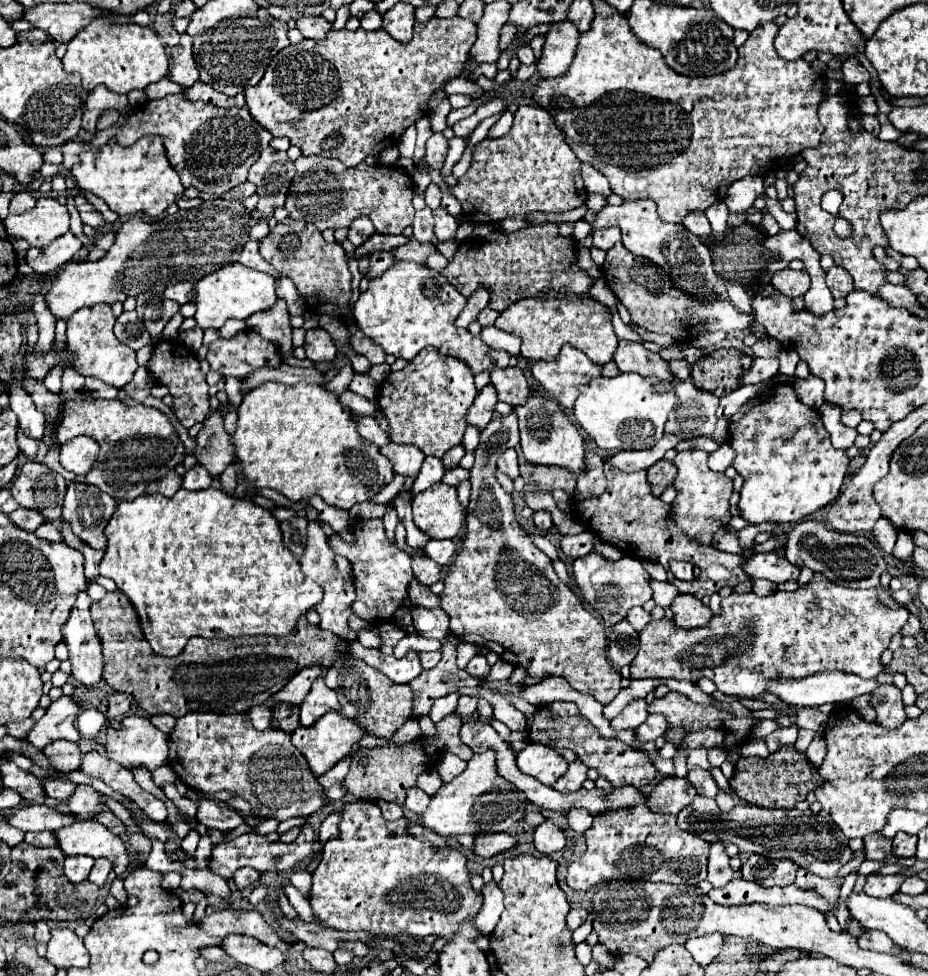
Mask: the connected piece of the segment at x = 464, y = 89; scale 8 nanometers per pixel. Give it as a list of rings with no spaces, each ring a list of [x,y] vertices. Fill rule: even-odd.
[[[458,79],[456,81],[450,81],[450,83],[444,83],[444,93],[446,95],[454,95],[454,93],[464,93],[464,95],[470,95],[470,97],[480,97],[482,95],[482,89],[468,81],[468,79]]]

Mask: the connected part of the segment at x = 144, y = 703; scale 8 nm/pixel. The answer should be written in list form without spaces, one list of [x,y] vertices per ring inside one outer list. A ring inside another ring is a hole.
[[[120,591],[106,593],[100,601],[92,603],[92,621],[98,631],[100,643],[102,643],[102,653],[104,653],[104,675],[102,679],[114,689],[114,691],[124,691],[136,697],[136,703],[148,713],[148,715],[158,715],[158,713],[168,713],[172,717],[186,715],[190,711],[212,711],[212,713],[248,713],[254,705],[262,705],[272,693],[280,691],[302,667],[308,665],[322,665],[330,667],[336,659],[336,643],[342,641],[334,633],[328,633],[320,629],[318,625],[310,625],[306,617],[302,615],[298,619],[296,629],[286,635],[286,637],[274,637],[274,635],[258,635],[258,637],[237,637],[229,639],[206,639],[203,637],[192,637],[188,640],[185,648],[176,659],[166,659],[158,657],[150,647],[148,641],[144,639],[144,633],[140,627],[130,629],[128,621],[138,621],[136,609],[128,603],[128,597]],[[188,664],[196,667],[206,667],[210,669],[210,681],[194,681],[194,687],[178,687],[186,685],[188,677]]]

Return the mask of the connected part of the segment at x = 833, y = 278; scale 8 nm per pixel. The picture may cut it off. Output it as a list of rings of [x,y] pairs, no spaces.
[[[836,265],[826,273],[826,283],[828,283],[828,289],[832,291],[834,299],[846,297],[848,293],[854,291],[854,287],[852,287],[852,275],[846,269],[840,269]]]

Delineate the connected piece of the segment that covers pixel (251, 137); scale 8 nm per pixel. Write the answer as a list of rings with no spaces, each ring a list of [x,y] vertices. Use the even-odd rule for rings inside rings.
[[[168,95],[138,105],[116,133],[116,141],[120,145],[132,145],[136,139],[150,133],[162,135],[168,161],[178,171],[184,187],[192,185],[198,191],[218,197],[246,181],[248,169],[272,139],[272,133],[262,125],[256,125],[256,119],[246,107],[222,109],[216,105],[204,105],[204,101],[188,101],[182,95]]]

